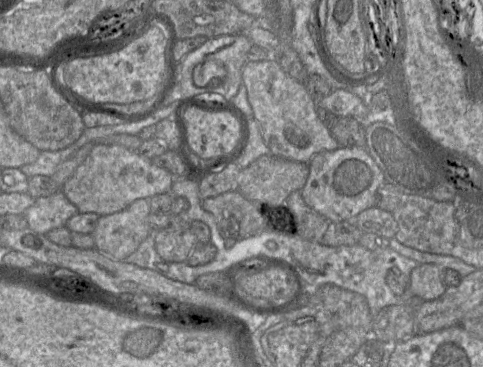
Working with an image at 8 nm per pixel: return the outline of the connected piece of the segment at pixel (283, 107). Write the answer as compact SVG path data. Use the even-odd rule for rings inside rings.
M277 59L248 61L242 71L242 83L247 90L253 117L258 122L263 140L272 156L308 163L321 151L340 147L317 114L317 103L305 84L289 76Z

